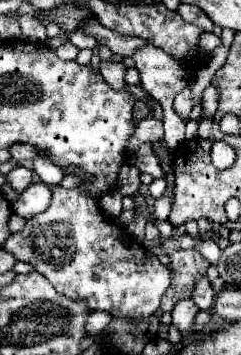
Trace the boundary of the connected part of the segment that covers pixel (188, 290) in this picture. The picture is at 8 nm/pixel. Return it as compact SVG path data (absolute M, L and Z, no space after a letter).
M175 251L171 257L171 287L167 289L161 307L157 309L157 317L161 317L165 311L171 311L177 301L189 299L195 287L195 279L203 277L207 273L209 261L201 257L199 251Z

